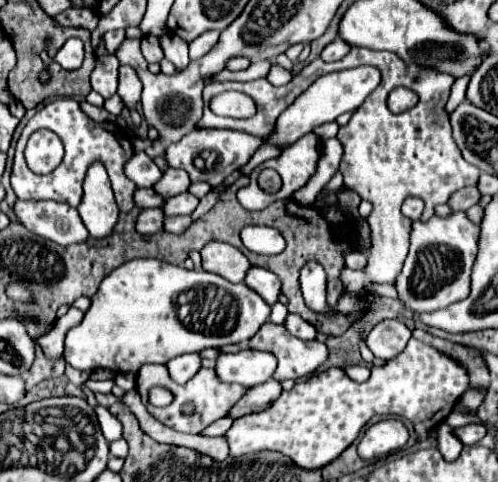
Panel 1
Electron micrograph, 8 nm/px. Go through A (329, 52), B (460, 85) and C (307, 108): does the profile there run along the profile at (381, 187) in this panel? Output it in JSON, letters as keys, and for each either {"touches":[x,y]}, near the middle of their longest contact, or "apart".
{"A":{"touches":[334,60]},"B":{"touches":[448,97]},"C":{"touches":[327,73]}}

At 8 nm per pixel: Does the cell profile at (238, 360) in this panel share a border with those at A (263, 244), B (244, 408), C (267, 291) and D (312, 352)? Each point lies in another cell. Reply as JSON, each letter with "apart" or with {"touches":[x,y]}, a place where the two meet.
{"A":"apart","B":{"touches":[259,384]},"C":"apart","D":{"touches":[267,352]}}

